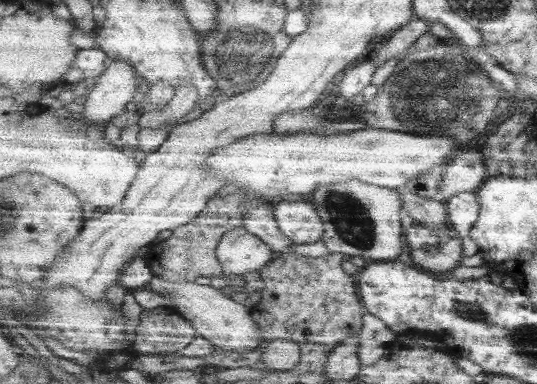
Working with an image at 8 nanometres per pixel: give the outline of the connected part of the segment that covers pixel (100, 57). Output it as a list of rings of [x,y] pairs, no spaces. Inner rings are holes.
[[[97,46],[93,49],[82,49],[68,74],[65,74],[63,83],[79,82],[91,78],[97,80],[106,72],[109,63],[108,55]]]

